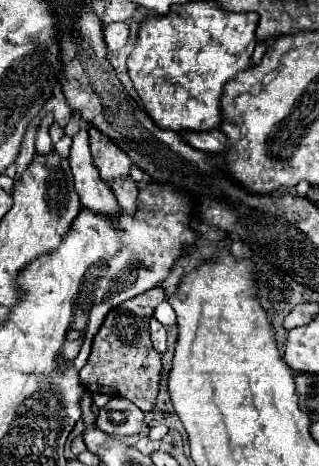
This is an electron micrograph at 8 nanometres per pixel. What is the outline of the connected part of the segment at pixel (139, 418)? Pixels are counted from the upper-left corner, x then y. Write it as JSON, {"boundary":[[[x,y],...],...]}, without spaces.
{"boundary":[[[114,396],[104,408],[100,408],[96,424],[106,434],[132,436],[144,426],[144,412],[130,400]]]}

